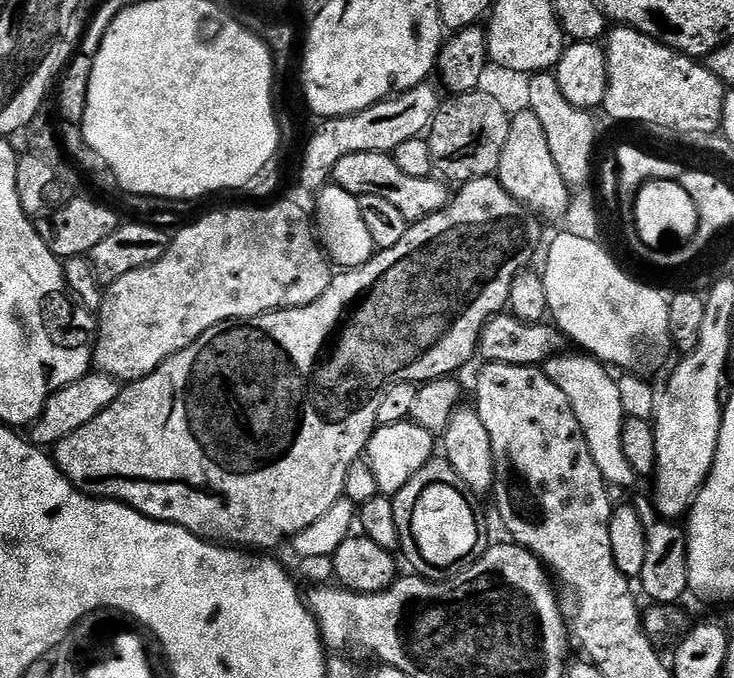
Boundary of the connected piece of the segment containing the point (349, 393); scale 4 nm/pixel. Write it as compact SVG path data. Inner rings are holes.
M483 176L477 180L465 180L459 185L460 188L455 189L454 195L449 199L448 204L442 210L438 210L434 214L430 214L426 218L409 223L406 234L394 246L390 246L390 250L379 250L370 257L365 264L357 268L340 270L332 277L332 284L326 290L326 294L322 294L322 298L318 298L312 304L307 304L301 308L284 308L280 312L267 312L261 316L255 316L249 320L227 320L218 326L210 326L210 330L206 330L206 334L202 334L190 346L186 346L186 350L182 350L178 354L174 354L166 362L162 362L158 366L158 370L154 370L150 374L146 374L146 378L141 380L133 380L125 383L118 395L114 398L114 402L110 402L110 406L106 406L106 410L102 410L102 414L98 414L98 418L90 418L90 422L86 422L86 426L82 426L79 430L74 430L74 434L70 434L66 438L62 438L54 445L54 459L57 468L70 483L77 488L79 492L84 492L87 496L95 496L101 500L119 500L122 504L128 504L134 510L138 510L146 518L157 520L158 522L166 522L167 524L177 524L186 530L193 532L195 536L201 536L203 540L219 542L225 546L243 546L248 550L260 550L256 548L276 548L280 543L291 541L293 536L296 536L302 530L306 530L306 526L311 526L317 518L322 518L322 514L326 514L326 510L330 510L330 506L334 506L334 502L338 502L344 496L344 487L346 486L346 470L350 470L350 462L361 459L365 455L368 439L372 437L378 425L376 415L378 414L378 402L380 401L380 393L384 389L394 386L395 384L415 384L417 386L427 384L430 380L442 380L456 374L463 364L468 364L477 355L480 346L480 331L484 329L484 323L489 318L496 316L499 312L505 311L508 295L510 294L510 286L514 282L517 272L523 272L529 267L528 259L532 256L532 251L536 248L536 224L537 221L530 215L529 209L523 204L519 204L515 198L504 189L499 182L499 179L492 176Z

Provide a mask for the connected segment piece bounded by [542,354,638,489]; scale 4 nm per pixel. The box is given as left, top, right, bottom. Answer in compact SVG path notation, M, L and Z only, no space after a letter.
M561 354L550 358L542 365L542 371L546 374L546 378L550 378L550 382L554 382L554 386L558 386L558 390L562 390L562 394L566 394L574 410L574 418L578 418L578 426L582 426L586 446L590 446L594 466L602 470L604 483L613 489L632 488L638 483L638 477L634 466L630 466L626 453L622 450L622 426L626 415L622 406L617 377L594 356L568 355Z

